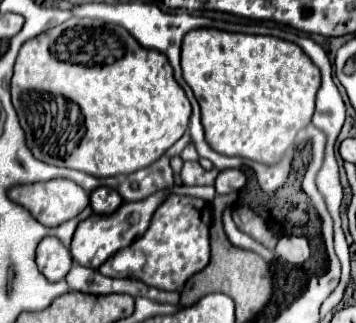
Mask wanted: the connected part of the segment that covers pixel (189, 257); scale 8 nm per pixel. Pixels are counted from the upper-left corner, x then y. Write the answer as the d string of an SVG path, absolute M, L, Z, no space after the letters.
M170 194L154 212L150 228L138 238L132 248L144 252L146 264L136 272L136 278L148 286L168 292L180 292L184 282L200 272L210 262L210 206L190 196Z

